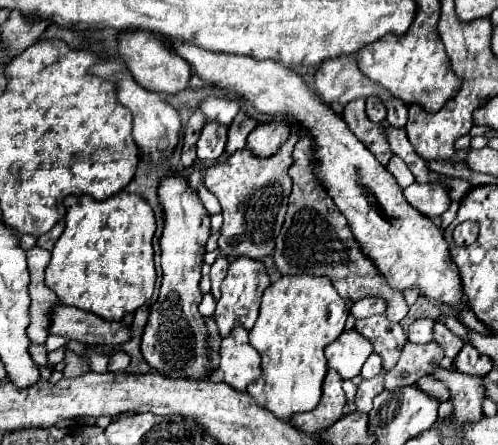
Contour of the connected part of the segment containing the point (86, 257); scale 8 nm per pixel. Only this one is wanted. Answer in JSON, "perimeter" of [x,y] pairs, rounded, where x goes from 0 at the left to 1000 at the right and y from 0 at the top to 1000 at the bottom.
{"perimeter":[[[239,431],[207,454],[183,440],[135,440],[131,517],[110,544],[102,589],[90,602],[90,638],[135,688],[187,701],[219,724],[247,719],[251,706],[287,688],[311,652],[307,526],[311,485],[303,463],[279,440]]]}

